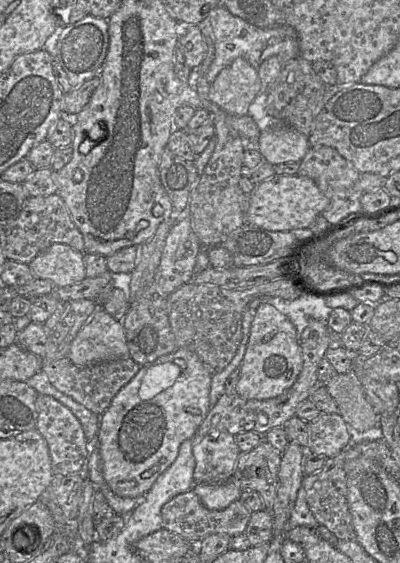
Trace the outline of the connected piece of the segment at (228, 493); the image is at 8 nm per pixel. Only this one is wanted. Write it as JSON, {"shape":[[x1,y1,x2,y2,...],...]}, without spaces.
{"shape":[[233,478,218,484,195,484,193,490,201,503,210,510,222,510,240,500,242,489]]}

